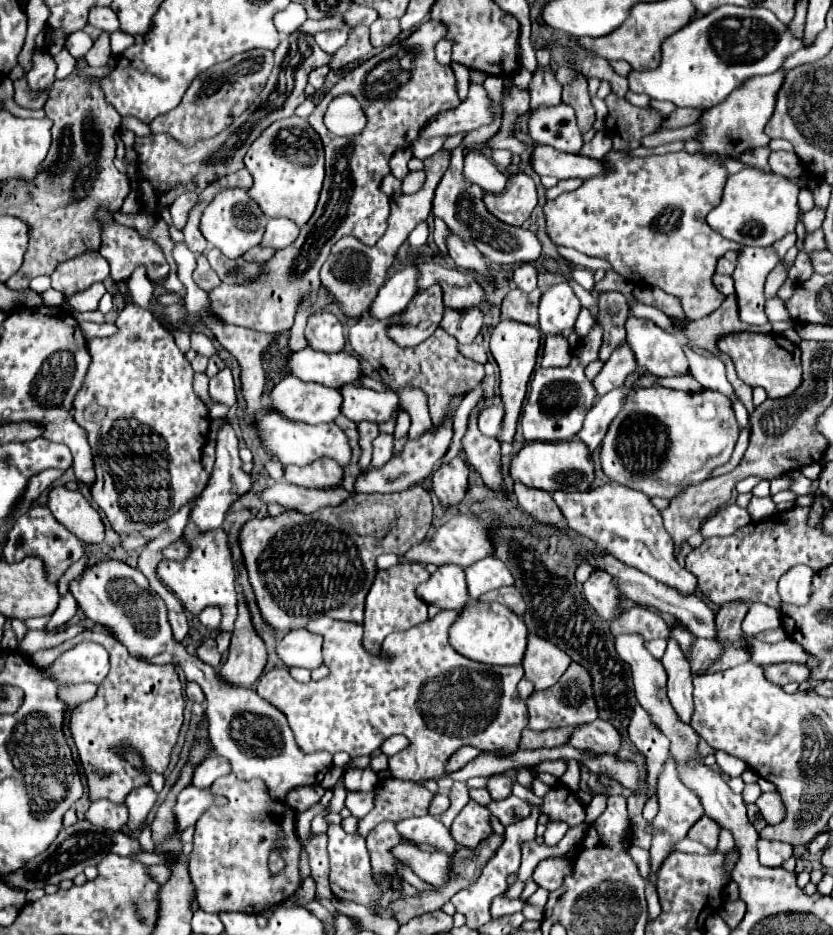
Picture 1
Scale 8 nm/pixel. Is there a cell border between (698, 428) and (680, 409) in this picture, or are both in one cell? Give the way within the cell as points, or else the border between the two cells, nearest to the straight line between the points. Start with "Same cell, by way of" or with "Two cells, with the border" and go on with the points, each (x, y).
Same cell, by way of (688, 419)

